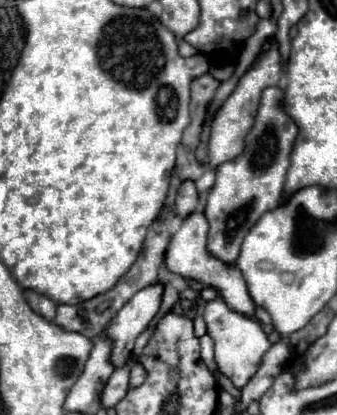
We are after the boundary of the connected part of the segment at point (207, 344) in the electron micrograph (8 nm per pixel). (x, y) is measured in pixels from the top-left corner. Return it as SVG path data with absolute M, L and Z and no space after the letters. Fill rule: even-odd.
M201 336L201 356L203 356L203 362L209 366L209 370L217 370L217 364L211 354L211 336Z

